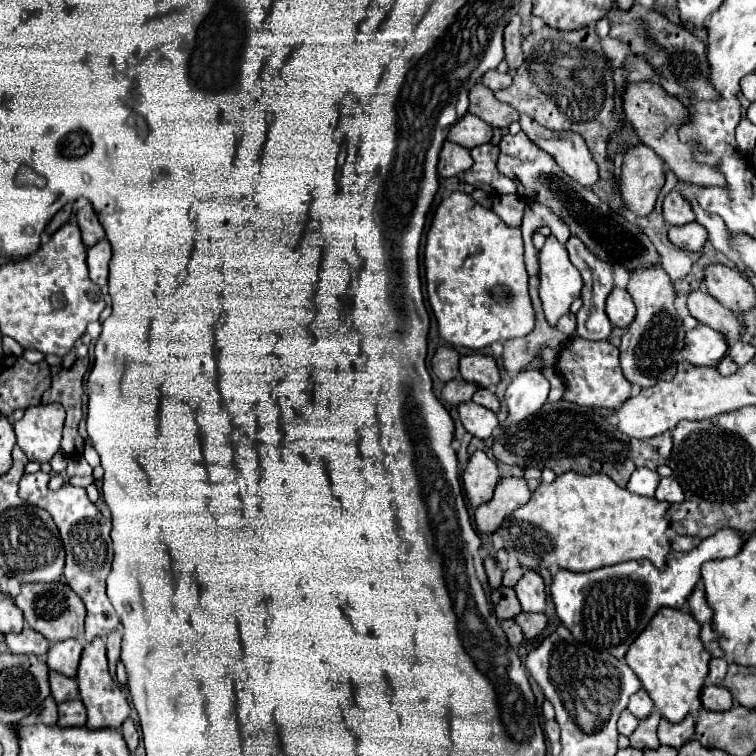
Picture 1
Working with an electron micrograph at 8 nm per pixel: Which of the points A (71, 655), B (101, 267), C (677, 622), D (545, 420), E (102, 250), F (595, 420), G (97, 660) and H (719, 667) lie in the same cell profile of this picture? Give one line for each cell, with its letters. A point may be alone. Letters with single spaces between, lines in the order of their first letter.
A
B E
C
D F
G
H

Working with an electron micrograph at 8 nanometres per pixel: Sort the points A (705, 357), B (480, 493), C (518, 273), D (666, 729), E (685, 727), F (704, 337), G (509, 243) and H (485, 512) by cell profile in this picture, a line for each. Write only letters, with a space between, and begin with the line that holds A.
A F
B
C G
D E
H

